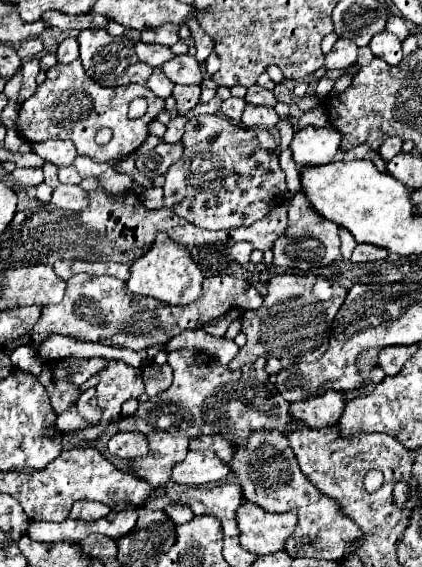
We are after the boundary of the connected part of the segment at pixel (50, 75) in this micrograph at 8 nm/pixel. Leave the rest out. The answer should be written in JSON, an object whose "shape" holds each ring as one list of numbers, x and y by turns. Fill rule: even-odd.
{"shape":[[75,60,71,64,55,64,47,70,45,82,19,108,17,132,27,142,45,142,51,138,71,140,77,146,79,154,87,154,95,162,113,162,115,164,123,156,135,152,145,142,145,138,149,134,149,130,147,130,149,122,163,108,165,108,163,98,157,98,147,86,141,86,141,84,115,86,115,88,99,86,85,74,81,60],[137,96,143,96,147,100,149,108,141,118,129,120,127,106],[99,128,113,130,113,138,105,146,99,146,95,142,95,134]]}

